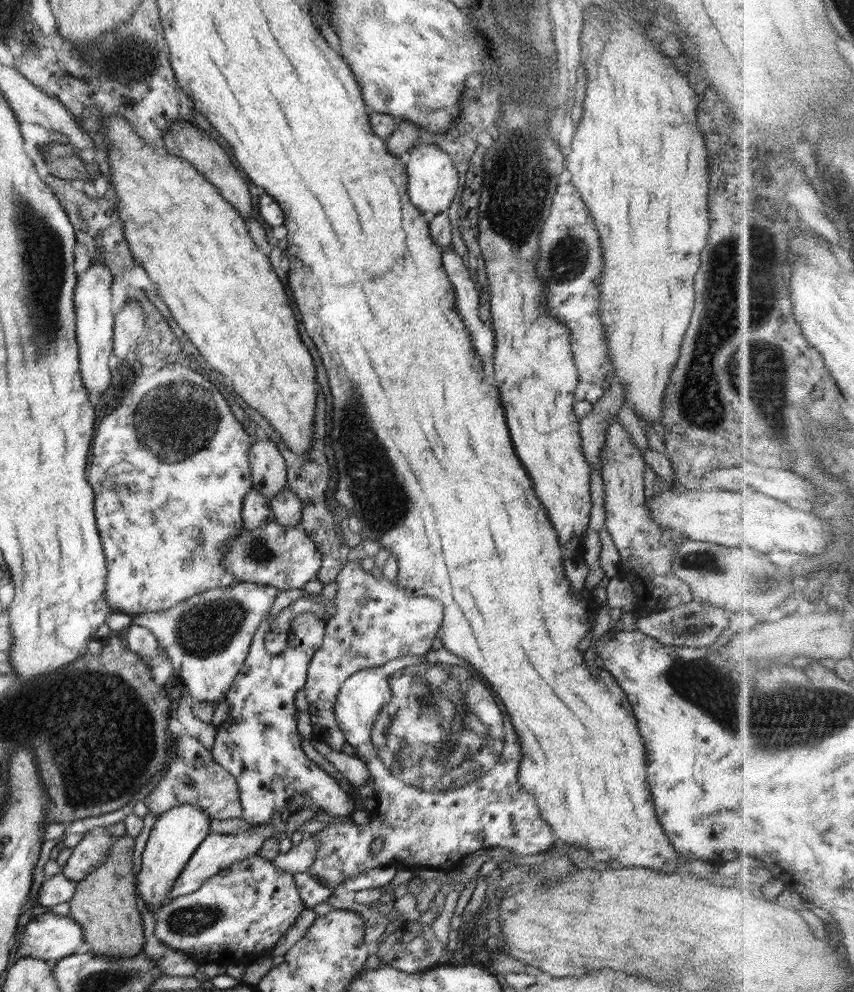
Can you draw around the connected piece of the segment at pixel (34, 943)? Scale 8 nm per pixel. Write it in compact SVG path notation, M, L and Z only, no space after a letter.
M47 911L32 918L18 938L17 954L22 958L40 958L57 962L79 952L84 942L82 926L68 915Z

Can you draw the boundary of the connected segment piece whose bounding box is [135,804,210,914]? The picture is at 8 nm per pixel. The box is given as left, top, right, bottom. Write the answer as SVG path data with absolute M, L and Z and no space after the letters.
M189 804L178 805L156 819L152 831L146 840L145 850L142 853L142 867L136 875L135 892L146 903L146 908L152 914L162 907L169 899L168 893L182 873L192 854L196 852L200 843L210 836L210 815L204 813L200 807Z

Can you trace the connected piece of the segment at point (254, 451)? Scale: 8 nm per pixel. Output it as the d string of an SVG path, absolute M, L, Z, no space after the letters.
M260 433L254 438L248 450L248 459L252 484L267 499L288 487L286 462L278 446L268 436Z

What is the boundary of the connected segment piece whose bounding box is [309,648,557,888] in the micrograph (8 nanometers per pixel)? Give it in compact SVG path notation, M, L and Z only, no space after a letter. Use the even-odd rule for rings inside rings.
M440 648L440 650L430 650L426 655L404 656L376 668L356 671L356 674L347 678L340 687L333 709L338 727L344 733L348 744L353 746L355 756L362 759L368 767L368 772L374 782L373 791L377 806L375 812L371 814L371 822L363 828L353 827L349 821L338 820L338 822L328 822L324 830L312 834L312 837L318 841L318 850L316 850L316 858L313 859L309 872L324 884L334 888L344 883L346 879L376 867L430 868L448 872L458 867L466 854L481 848L500 846L500 848L508 848L512 854L523 857L544 853L554 846L557 838L552 832L552 826L549 826L548 822L540 816L535 798L520 786L518 775L520 774L522 752L520 752L518 735L516 735L511 722L506 719L505 710L502 708L501 702L497 700L496 693L489 688L484 677L462 658ZM376 838L383 838L384 845L380 852L373 854L370 851L370 844Z

